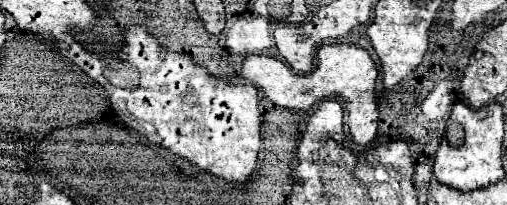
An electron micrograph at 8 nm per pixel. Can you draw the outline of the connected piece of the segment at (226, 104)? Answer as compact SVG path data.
M133 24L133 26L127 26L123 32L123 44L127 44L127 52L125 52L125 58L119 60L123 64L129 64L127 68L129 70L137 70L139 72L139 86L127 86L127 88L133 88L133 90L127 90L127 88L121 88L121 86L109 86L109 104L113 106L113 110L117 114L121 114L121 120L125 116L125 122L131 126L131 128L137 128L137 132L141 132L141 136L149 136L149 142L153 144L161 144L161 148L169 148L169 152L177 152L177 156L185 156L185 160L189 160L189 164L197 166L197 168L205 168L205 172L213 172L213 176L221 176L221 180L229 180L229 188L237 188L241 184L245 184L245 180L249 180L249 174L259 166L259 150L263 148L261 144L261 116L259 116L259 94L257 94L257 88L253 84L233 84L233 82L223 82L223 80L215 80L211 78L203 68L199 68L189 56L185 54L179 54L179 52L173 52L173 50L167 50L163 48L157 38L149 32L149 28L145 24Z

